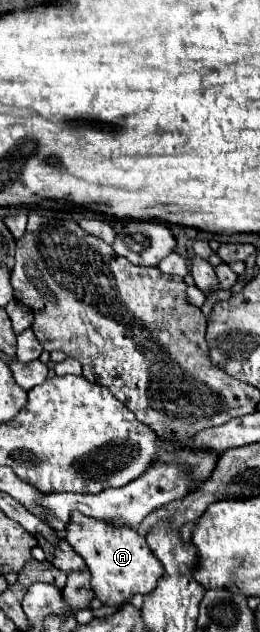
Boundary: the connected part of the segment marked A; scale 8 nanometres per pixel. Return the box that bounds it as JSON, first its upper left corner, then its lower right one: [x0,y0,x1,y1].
[66,511,164,607]

